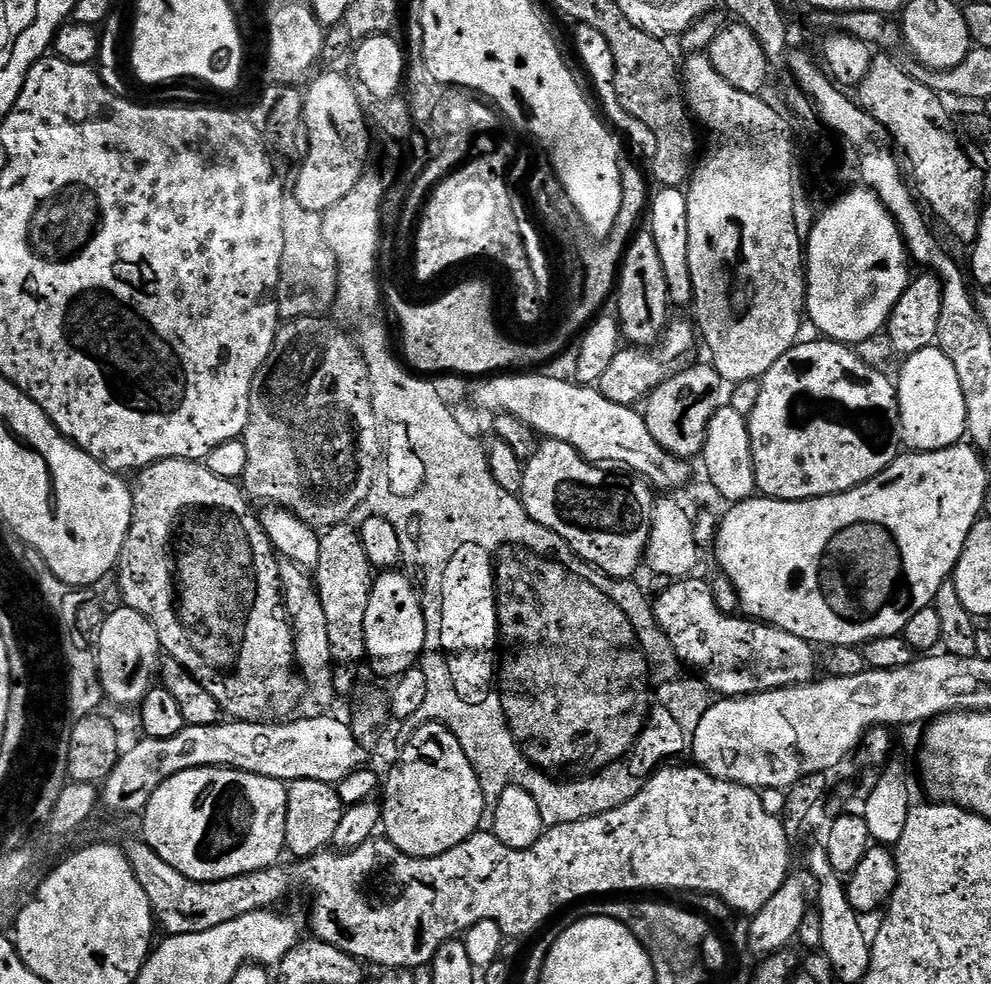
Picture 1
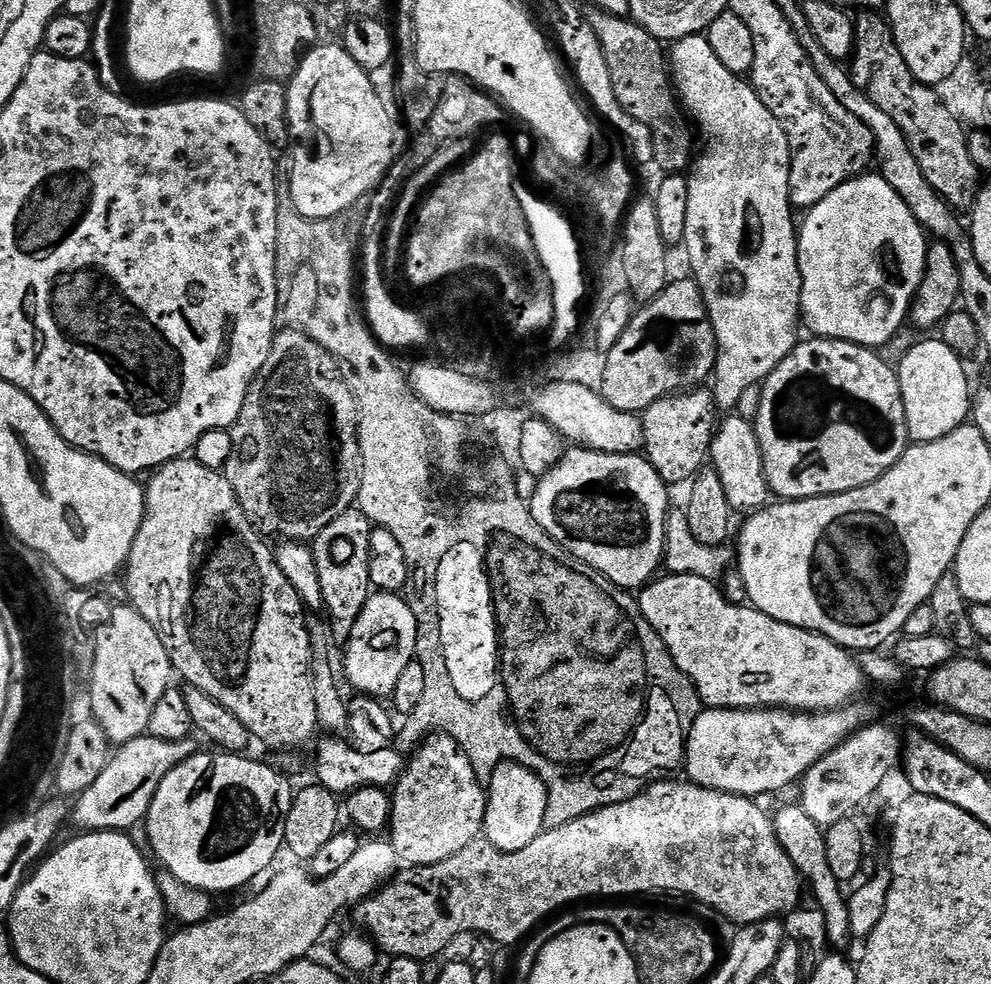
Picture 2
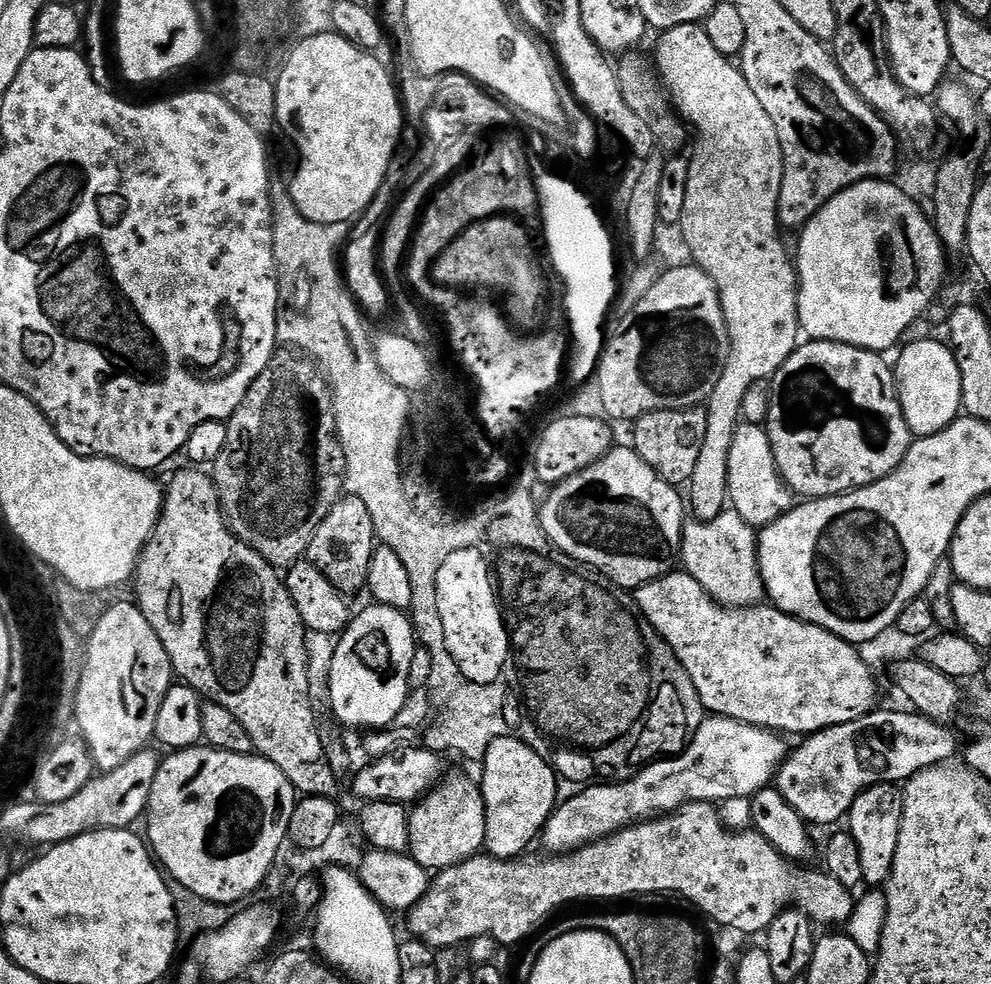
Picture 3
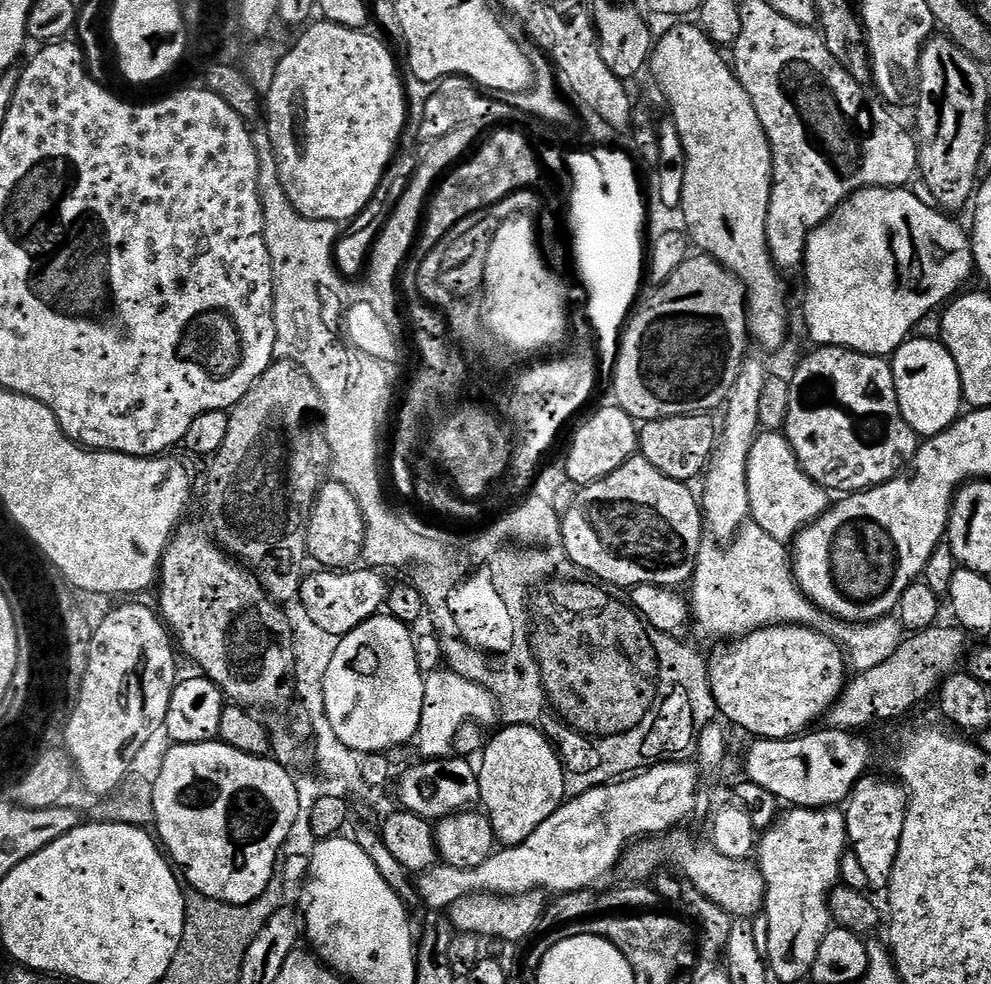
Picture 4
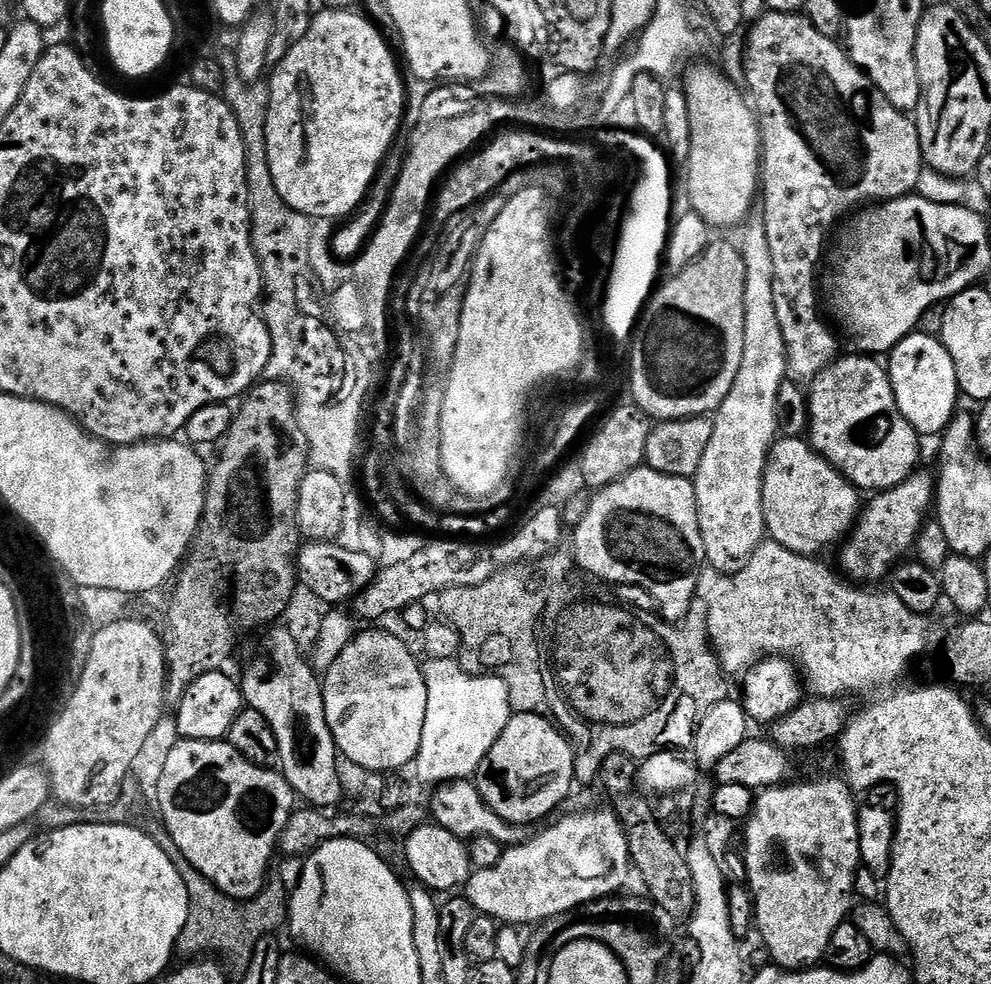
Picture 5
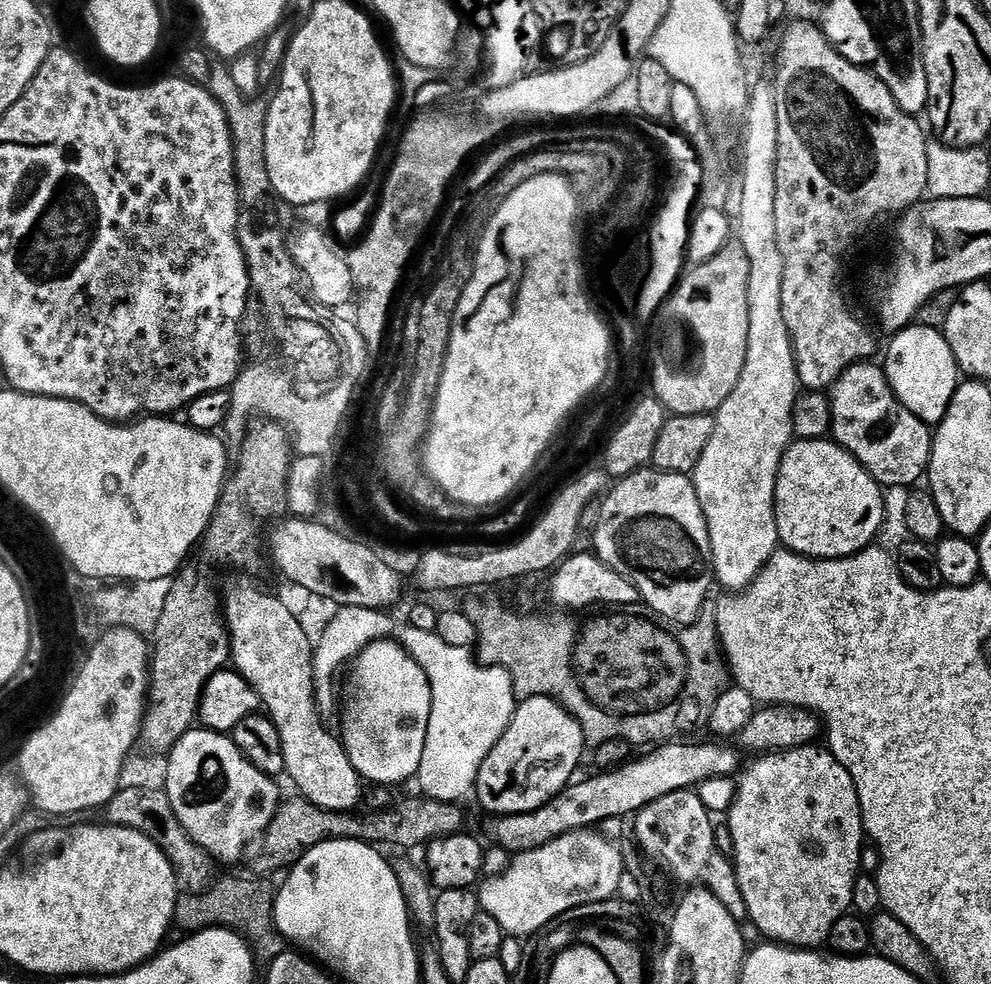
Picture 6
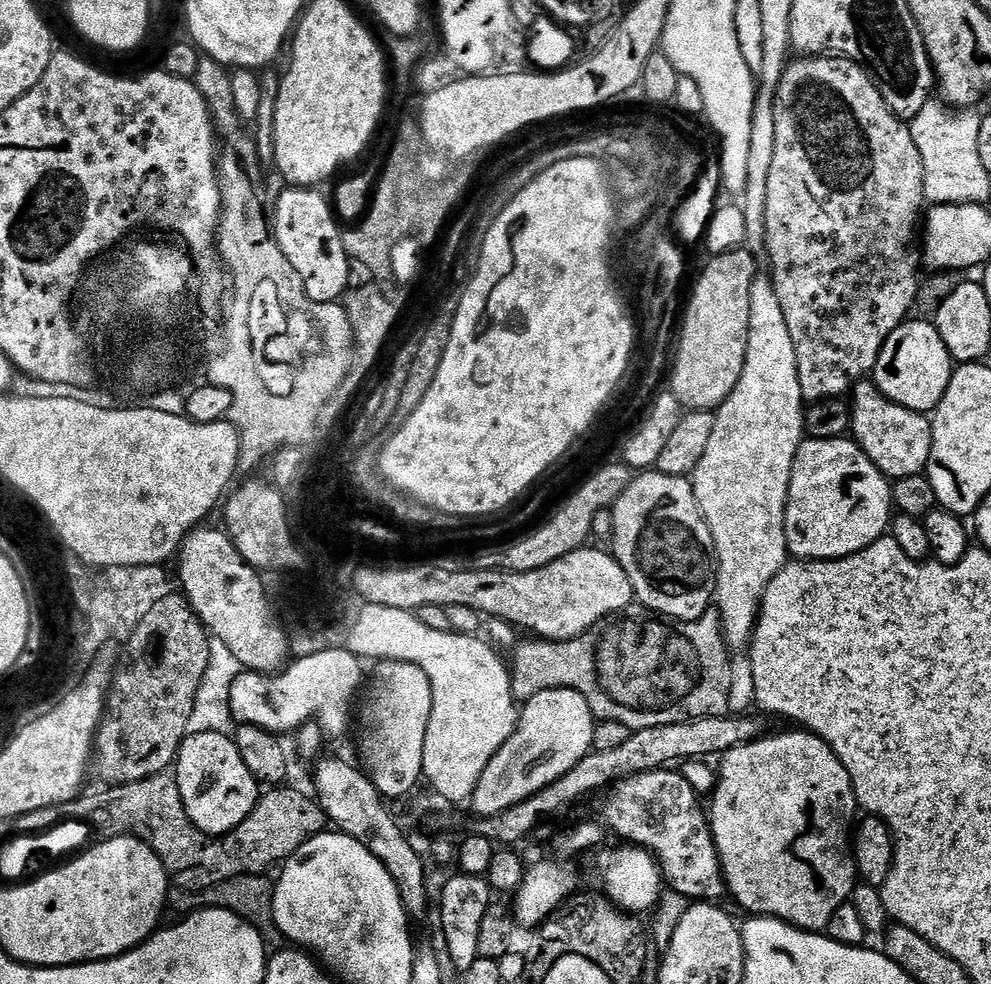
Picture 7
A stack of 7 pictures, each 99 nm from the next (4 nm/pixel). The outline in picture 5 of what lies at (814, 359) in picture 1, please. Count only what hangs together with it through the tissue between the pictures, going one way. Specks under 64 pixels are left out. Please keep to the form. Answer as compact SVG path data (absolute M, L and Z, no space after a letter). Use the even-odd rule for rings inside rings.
M868 354L856 356L841 355L826 370L822 370L812 379L808 394L808 430L807 439L820 455L835 466L840 475L845 476L855 488L868 494L886 492L904 483L913 472L917 471L920 460L919 432L906 422L906 418L898 410L898 402L894 398L892 383L888 377L888 369L879 359Z

